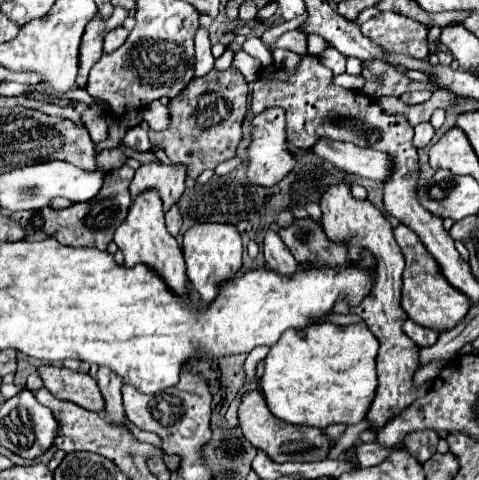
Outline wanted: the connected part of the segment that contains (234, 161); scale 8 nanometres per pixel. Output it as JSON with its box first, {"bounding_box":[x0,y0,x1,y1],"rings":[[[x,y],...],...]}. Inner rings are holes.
{"bounding_box":[215,156,245,174],"rings":[[[235,156],[235,158],[231,158],[231,160],[221,162],[221,164],[215,168],[215,172],[217,172],[217,174],[229,174],[229,172],[237,170],[239,166],[245,166],[245,160],[239,158],[239,156]]]}

